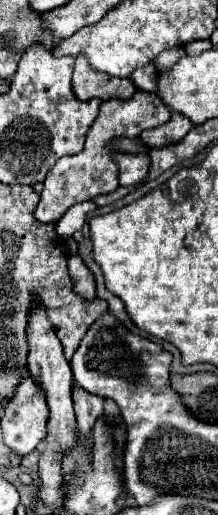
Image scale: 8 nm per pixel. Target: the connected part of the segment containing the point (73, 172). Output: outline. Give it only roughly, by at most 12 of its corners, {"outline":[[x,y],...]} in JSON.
{"outline":[[157,93],[101,103],[85,149],[61,157],[43,181],[35,217],[119,187],[107,143],[171,119]]}

